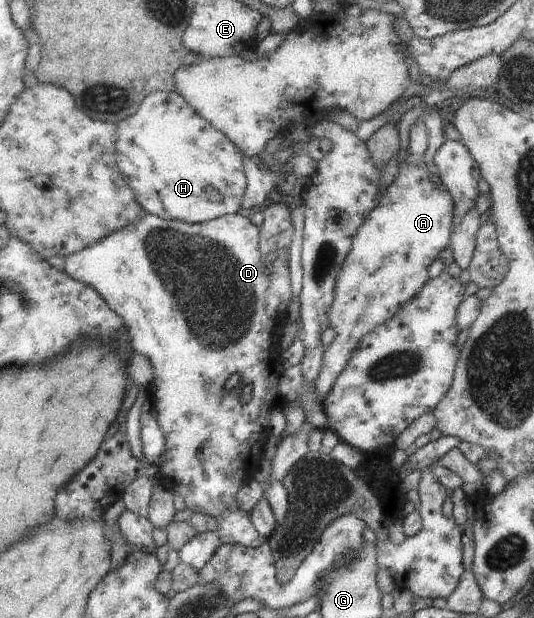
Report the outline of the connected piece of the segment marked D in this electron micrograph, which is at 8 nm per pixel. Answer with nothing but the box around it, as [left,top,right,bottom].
[64,213,293,571]

